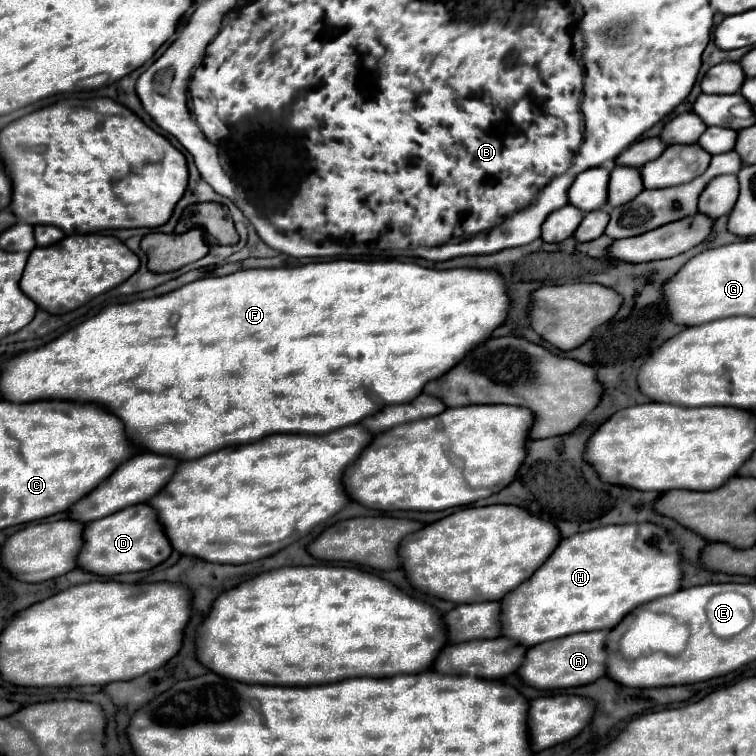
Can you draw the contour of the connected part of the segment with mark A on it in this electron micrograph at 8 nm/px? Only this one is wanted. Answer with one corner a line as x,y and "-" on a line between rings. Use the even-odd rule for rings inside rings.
588,631
568,635
564,639
554,639
548,643
538,643
530,647
518,673
520,677
536,689
568,689
594,683
596,679
606,675
606,651
604,643
610,631

